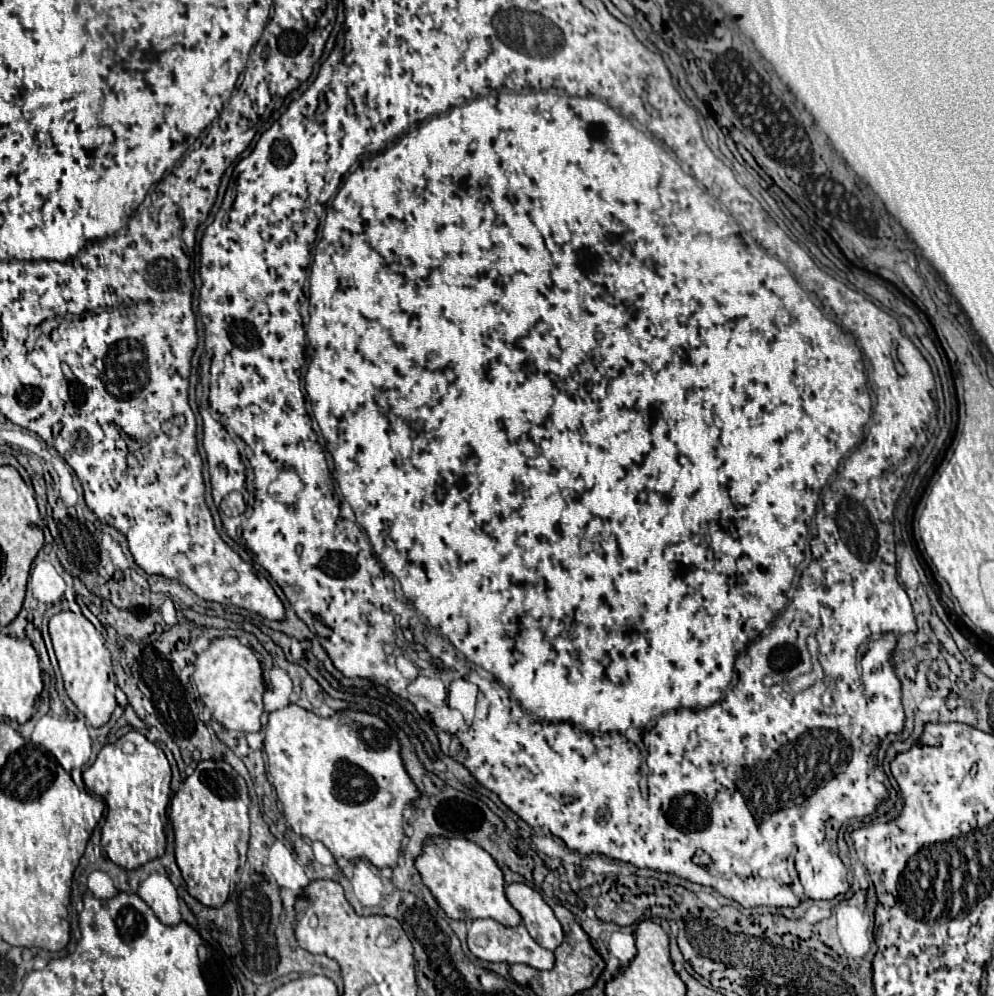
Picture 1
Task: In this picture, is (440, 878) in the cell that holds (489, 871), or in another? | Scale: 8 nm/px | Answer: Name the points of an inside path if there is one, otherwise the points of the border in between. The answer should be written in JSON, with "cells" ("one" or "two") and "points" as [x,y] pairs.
{"cells":"one","points":[[463,882]]}

